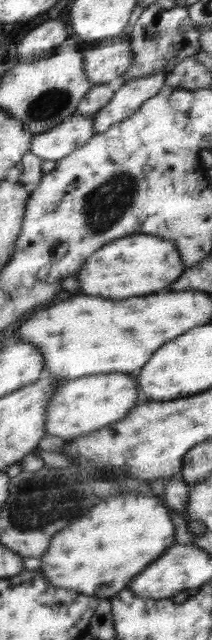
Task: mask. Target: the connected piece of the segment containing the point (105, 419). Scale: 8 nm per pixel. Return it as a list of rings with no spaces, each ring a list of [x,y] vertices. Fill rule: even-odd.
[[[107,373],[65,379],[45,406],[45,434],[74,439],[127,418],[140,404],[136,373]]]

